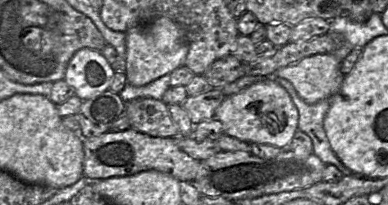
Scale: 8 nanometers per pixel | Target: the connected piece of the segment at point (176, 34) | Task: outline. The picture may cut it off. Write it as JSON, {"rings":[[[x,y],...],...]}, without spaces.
{"rings":[[[162,16],[134,28],[126,33],[127,82],[132,86],[144,86],[173,70],[184,66],[188,43],[182,28],[172,19]]]}

